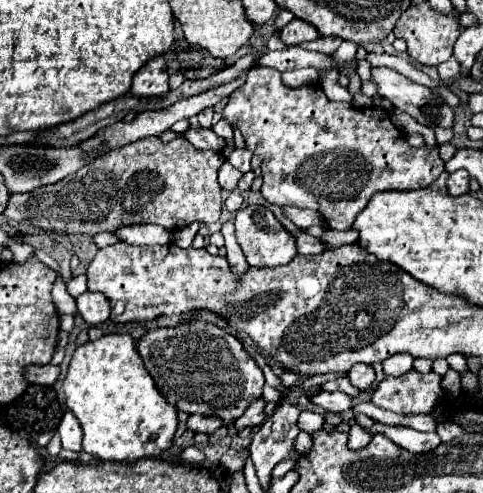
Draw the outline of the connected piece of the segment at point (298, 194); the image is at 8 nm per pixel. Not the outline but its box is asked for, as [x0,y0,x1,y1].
[222,67,444,229]

